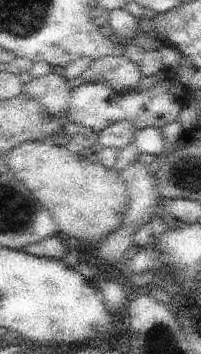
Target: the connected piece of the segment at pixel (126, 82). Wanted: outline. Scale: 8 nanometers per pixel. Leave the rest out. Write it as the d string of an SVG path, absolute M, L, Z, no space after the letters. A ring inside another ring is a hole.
M104 56L92 61L90 67L72 82L73 87L88 82L110 84L118 94L126 94L128 90L136 90L142 84L142 70L126 56Z

